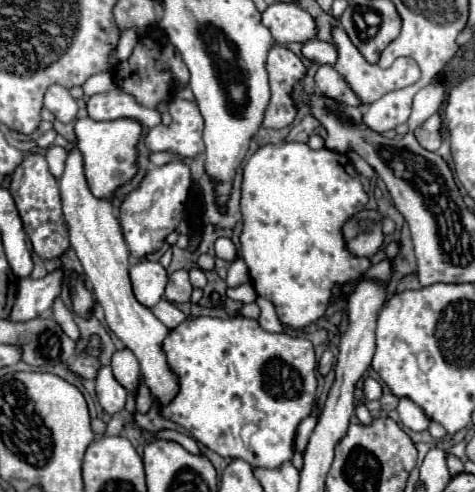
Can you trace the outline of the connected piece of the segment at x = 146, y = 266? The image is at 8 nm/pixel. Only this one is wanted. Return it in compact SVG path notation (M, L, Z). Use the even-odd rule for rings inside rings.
M143 259L139 263L133 263L129 275L131 275L135 297L141 305L151 309L161 301L167 285L167 271L159 261Z

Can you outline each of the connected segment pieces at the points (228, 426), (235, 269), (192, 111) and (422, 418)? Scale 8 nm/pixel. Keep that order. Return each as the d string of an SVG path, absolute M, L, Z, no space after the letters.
M242 315L223 319L201 316L177 325L165 337L163 351L167 365L179 377L179 391L167 405L153 401L161 417L185 427L199 443L221 457L241 457L251 467L277 469L293 457L295 429L311 413L317 389L317 365L311 341L287 333L267 333L255 319Z
M235 259L231 263L231 269L227 273L227 285L229 287L237 287L239 283L245 283L249 281L249 273L247 273L247 265L243 259Z
M173 97L169 113L173 117L171 125L153 127L145 137L145 145L151 151L175 151L189 159L203 153L203 117L197 105Z
M407 397L399 399L397 413L401 417L401 423L411 431L425 431L429 427L429 417L423 413L423 409L419 409L419 405L415 405Z

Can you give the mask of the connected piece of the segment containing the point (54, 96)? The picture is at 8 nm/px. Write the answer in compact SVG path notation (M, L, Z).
M51 85L45 93L45 107L61 121L71 123L77 119L77 103L71 97L69 89L61 85Z

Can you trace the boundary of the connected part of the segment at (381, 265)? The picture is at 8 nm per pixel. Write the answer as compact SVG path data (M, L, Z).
M382 260L381 262L372 265L363 275L364 279L379 279L382 281L388 281L392 277L392 267L388 260Z

